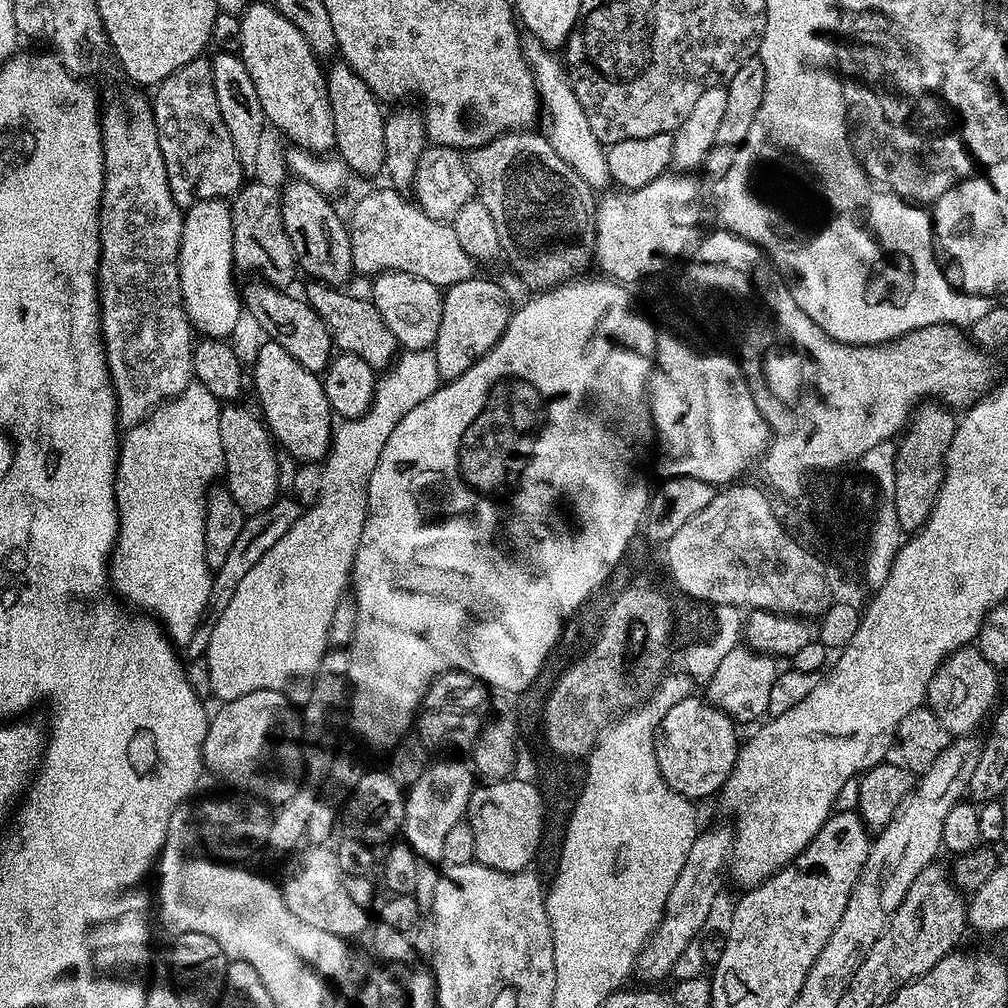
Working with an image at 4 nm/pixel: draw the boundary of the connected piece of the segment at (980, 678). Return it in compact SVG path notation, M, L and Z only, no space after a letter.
M976 646L959 648L940 664L940 669L928 683L926 704L953 737L975 733L974 730L983 722L984 715L991 710L992 703L994 708L996 695L1000 692L1000 676L996 672L999 672L997 665L991 664Z

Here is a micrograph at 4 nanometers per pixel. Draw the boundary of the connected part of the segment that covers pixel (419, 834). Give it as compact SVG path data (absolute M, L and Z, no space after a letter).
M436 758L428 769L418 778L418 782L407 785L405 795L405 816L402 836L416 852L420 862L426 860L444 860L446 834L456 823L468 814L468 803L473 788L477 787L478 776L467 763L460 758Z

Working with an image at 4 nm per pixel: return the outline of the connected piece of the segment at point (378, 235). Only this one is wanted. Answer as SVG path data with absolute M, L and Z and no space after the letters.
M385 186L366 193L357 202L348 224L353 269L371 274L405 272L441 290L473 279L477 265L470 254L462 250L462 242L458 242L451 223L430 218L406 197L393 187Z

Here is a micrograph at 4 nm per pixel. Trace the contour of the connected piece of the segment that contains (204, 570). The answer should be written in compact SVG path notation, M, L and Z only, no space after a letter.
M195 382L188 383L186 390L182 390L179 396L159 404L158 407L152 409L151 414L141 424L136 424L134 427L127 429L118 444L116 513L120 522L116 525L116 546L112 549L110 557L110 588L117 597L125 596L136 607L133 609L152 608L153 613L151 615L158 618L163 630L167 632L169 640L176 646L188 644L195 638L196 631L200 628L200 619L203 618L204 611L208 608L208 599L212 596L212 576L214 576L214 572L206 562L206 502L208 501L209 488L213 487L221 479L224 470L222 437L218 430L221 407L221 401L216 400L214 394L210 394L210 390L206 390L206 386Z

